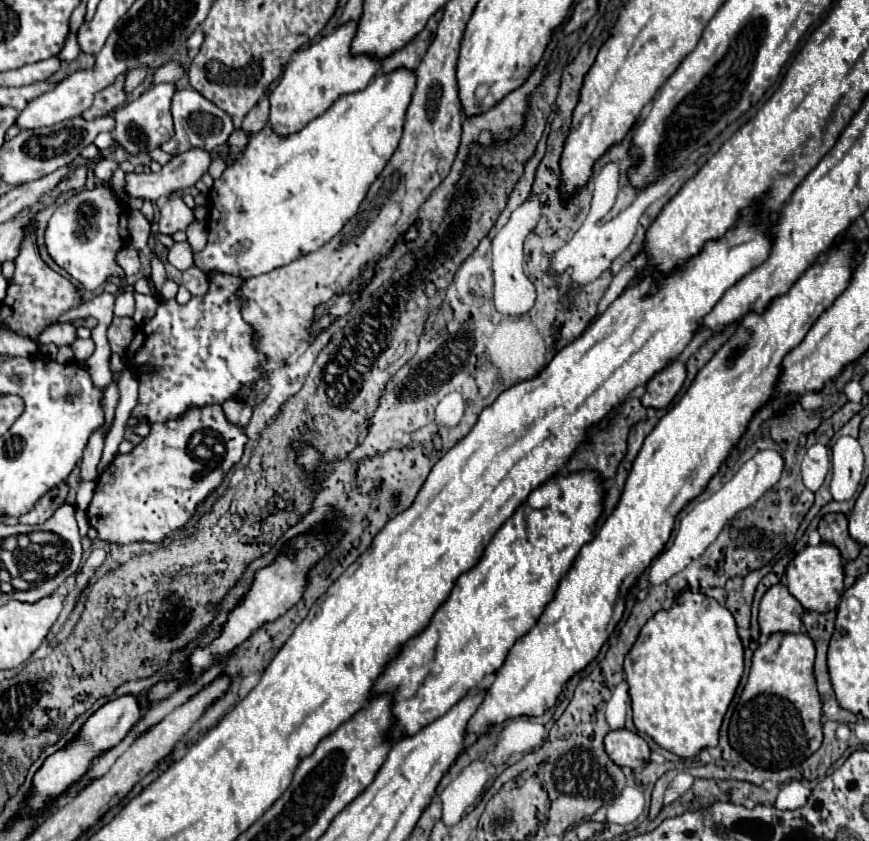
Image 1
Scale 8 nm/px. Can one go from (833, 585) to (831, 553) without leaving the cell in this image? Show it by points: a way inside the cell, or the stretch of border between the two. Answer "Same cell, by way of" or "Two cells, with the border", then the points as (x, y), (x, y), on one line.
Same cell, by way of (838, 581)

